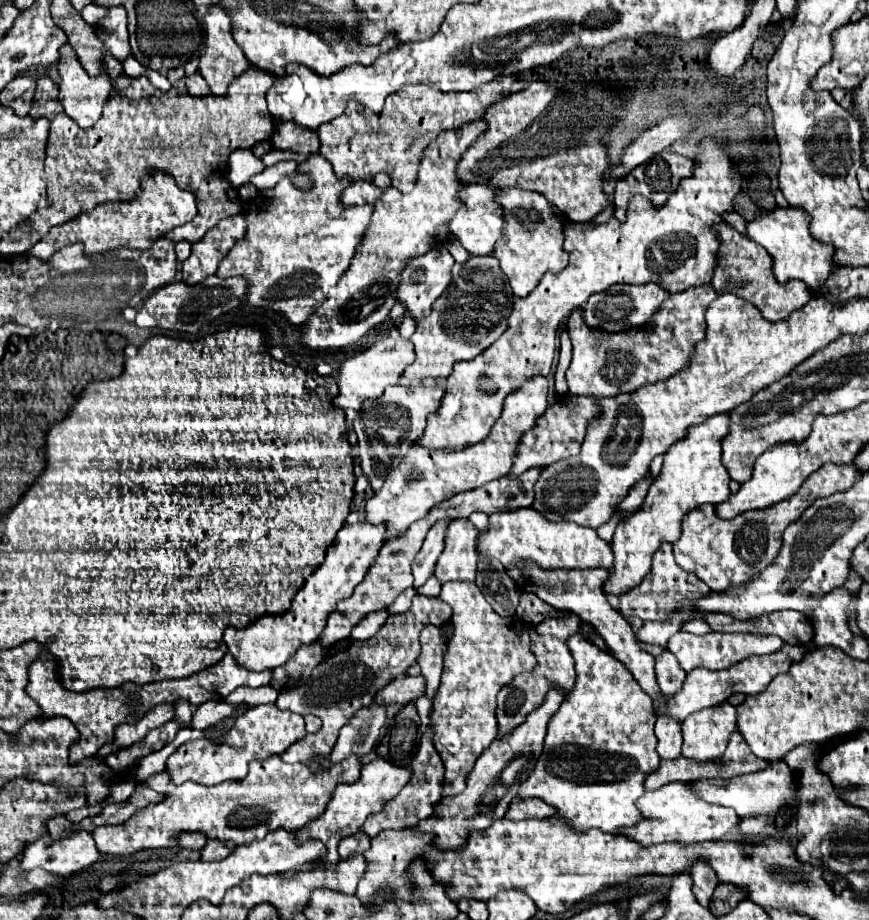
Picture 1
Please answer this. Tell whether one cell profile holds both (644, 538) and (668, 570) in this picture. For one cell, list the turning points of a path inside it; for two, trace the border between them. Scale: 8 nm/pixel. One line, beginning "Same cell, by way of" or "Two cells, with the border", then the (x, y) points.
Two cells, with the border (619, 598), (642, 584), (642, 581), (651, 573), (654, 553), (663, 544), (672, 544)

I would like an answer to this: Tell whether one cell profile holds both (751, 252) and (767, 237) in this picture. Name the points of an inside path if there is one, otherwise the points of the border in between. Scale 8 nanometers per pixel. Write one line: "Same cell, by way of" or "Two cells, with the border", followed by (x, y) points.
Two cells, with the border (745, 234), (745, 238), (755, 241), (766, 249), (773, 261), (772, 271), (774, 272), (774, 277), (780, 283), (799, 279), (811, 290)

